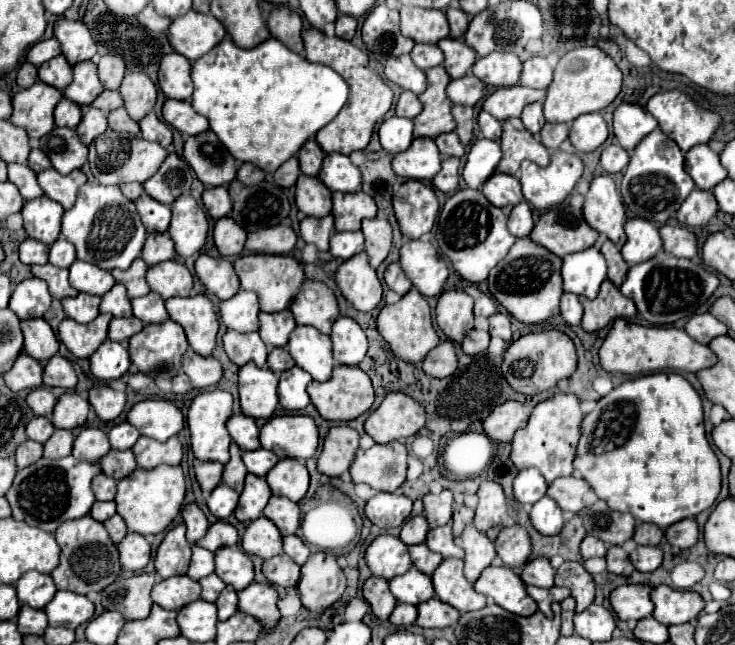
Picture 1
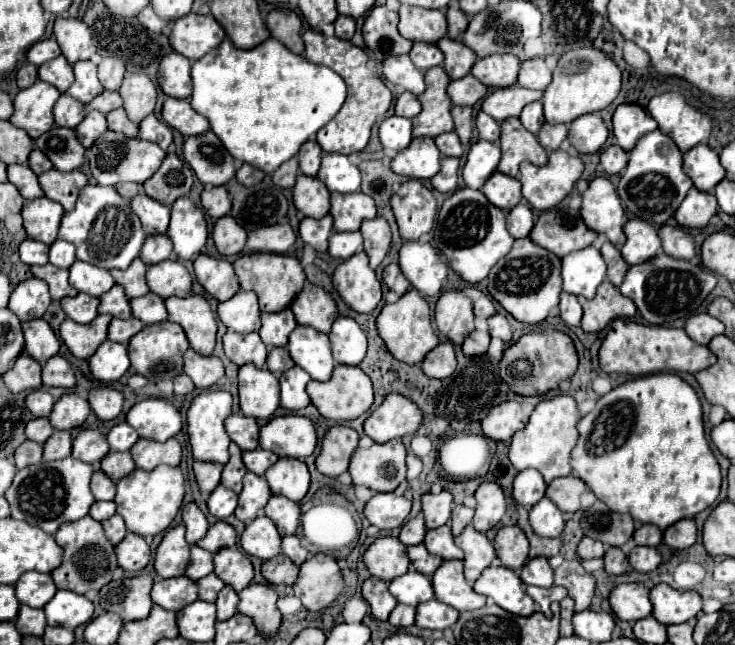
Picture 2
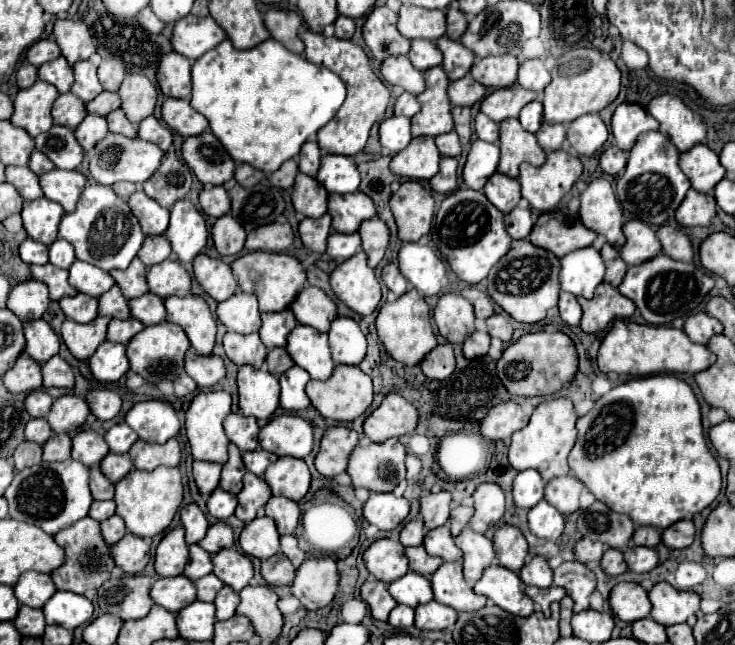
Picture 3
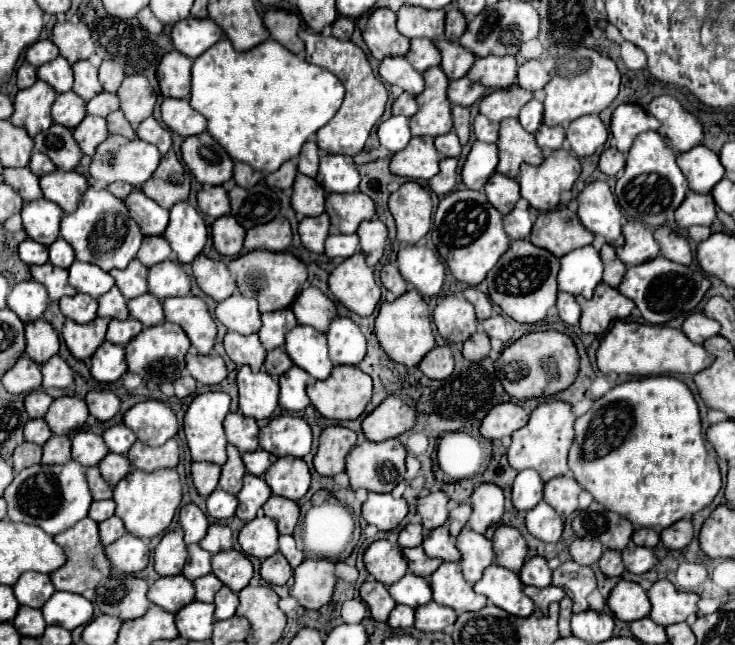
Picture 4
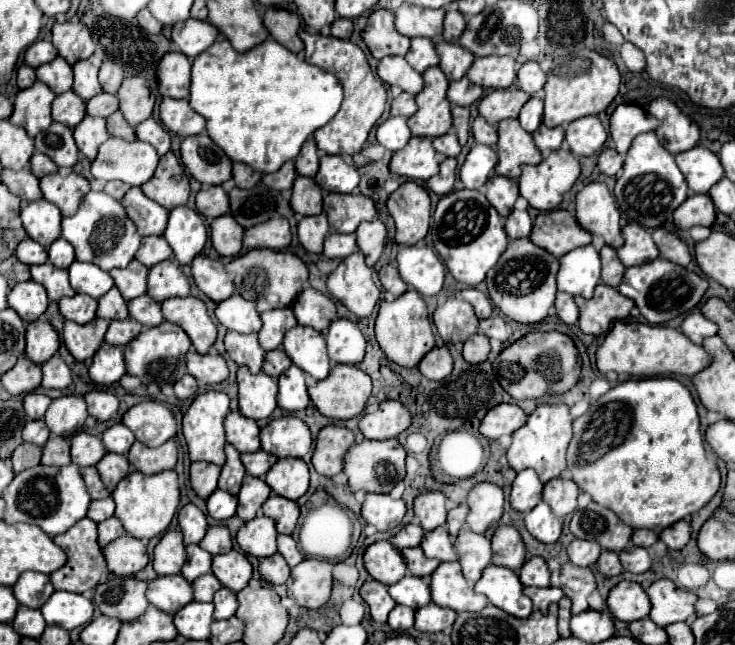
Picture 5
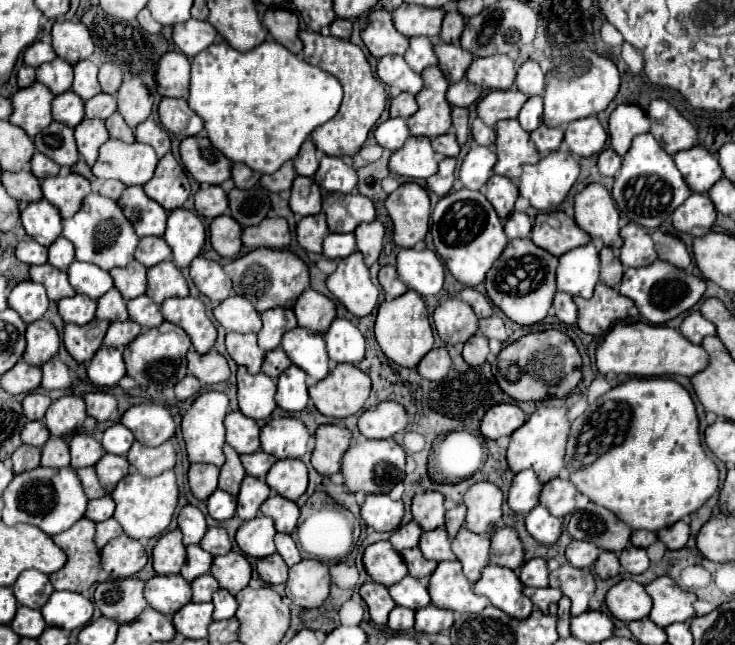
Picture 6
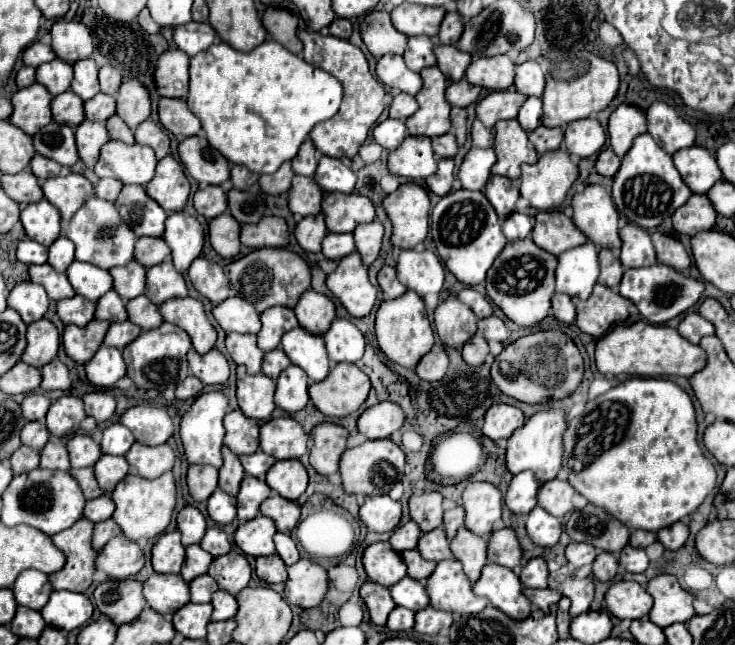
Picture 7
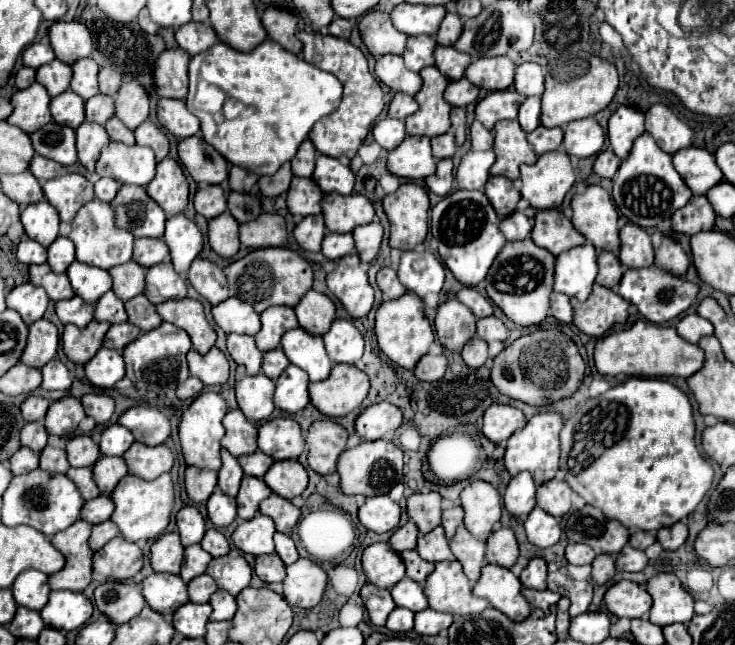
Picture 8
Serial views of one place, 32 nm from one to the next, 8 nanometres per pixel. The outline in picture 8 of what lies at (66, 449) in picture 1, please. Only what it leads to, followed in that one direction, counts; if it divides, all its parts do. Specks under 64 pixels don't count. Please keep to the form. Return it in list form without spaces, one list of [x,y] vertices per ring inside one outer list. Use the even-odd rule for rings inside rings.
[[[46,446],[40,452],[40,468],[48,470],[50,474],[64,474],[70,464],[66,460],[66,454],[62,448],[54,448],[54,446]]]

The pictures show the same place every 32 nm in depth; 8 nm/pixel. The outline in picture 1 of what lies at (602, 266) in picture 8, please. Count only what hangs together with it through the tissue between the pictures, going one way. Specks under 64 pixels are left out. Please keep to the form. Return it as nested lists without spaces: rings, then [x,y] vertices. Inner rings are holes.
[[[610,240],[604,242],[604,246],[600,248],[600,252],[602,252],[602,256],[604,256],[606,262],[608,262],[608,280],[614,282],[614,286],[620,286],[620,284],[624,282],[626,272],[628,272],[630,266],[624,262],[620,250],[618,250]]]

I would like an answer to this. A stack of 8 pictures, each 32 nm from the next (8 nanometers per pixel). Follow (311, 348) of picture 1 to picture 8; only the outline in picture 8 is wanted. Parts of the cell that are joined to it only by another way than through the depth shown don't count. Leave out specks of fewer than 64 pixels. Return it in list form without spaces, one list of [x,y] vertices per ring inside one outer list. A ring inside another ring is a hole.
[[[302,328],[288,330],[288,334],[284,334],[282,338],[282,350],[294,366],[306,370],[312,382],[328,378],[332,362],[324,350],[324,342],[320,336],[312,336]]]

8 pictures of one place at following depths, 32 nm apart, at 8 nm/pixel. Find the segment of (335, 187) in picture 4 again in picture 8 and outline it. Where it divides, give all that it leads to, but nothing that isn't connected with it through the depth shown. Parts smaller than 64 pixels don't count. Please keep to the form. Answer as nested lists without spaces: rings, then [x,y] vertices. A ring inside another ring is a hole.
[[[330,156],[316,158],[316,170],[312,178],[322,188],[322,192],[338,192],[348,196],[354,188],[354,172]]]

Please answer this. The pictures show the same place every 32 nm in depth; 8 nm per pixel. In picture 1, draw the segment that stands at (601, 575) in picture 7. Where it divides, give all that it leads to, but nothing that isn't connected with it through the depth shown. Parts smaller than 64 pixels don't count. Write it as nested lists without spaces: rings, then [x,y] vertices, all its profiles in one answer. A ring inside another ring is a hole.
[[[610,546],[608,548],[606,564],[608,564],[608,572],[612,572],[612,574],[628,574],[632,570],[630,558],[620,546]]]

